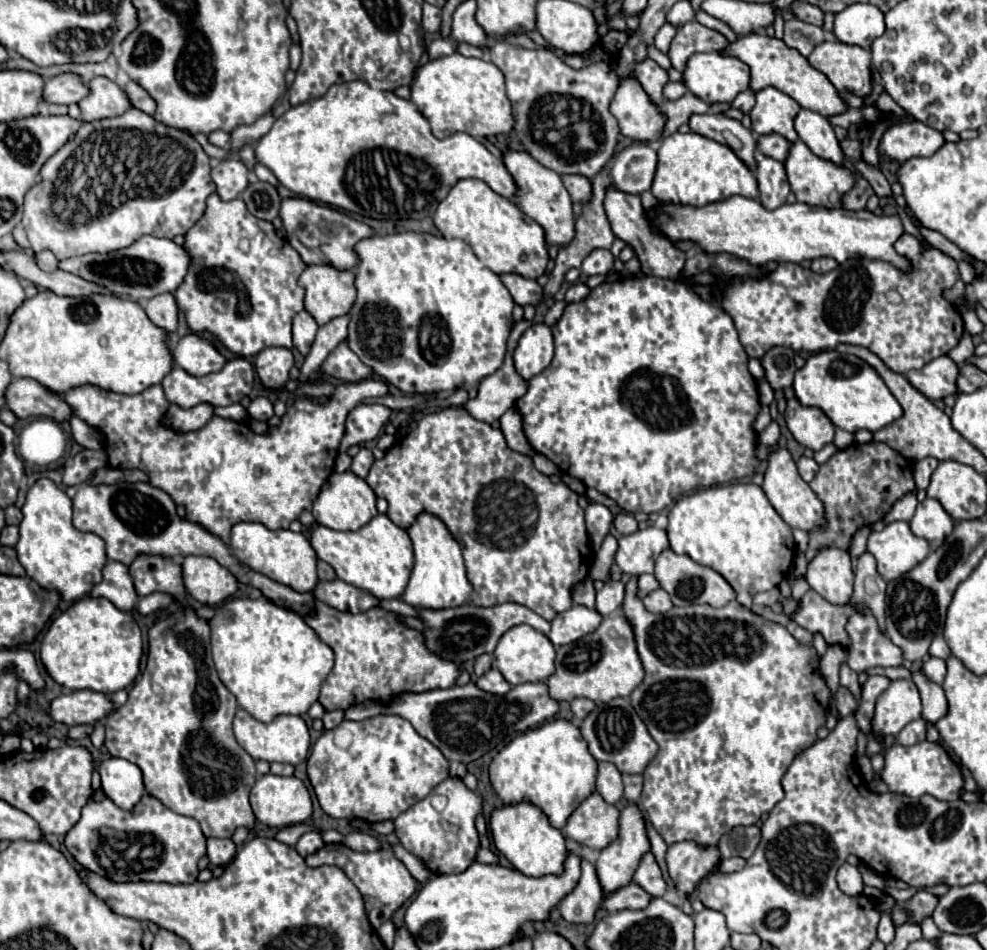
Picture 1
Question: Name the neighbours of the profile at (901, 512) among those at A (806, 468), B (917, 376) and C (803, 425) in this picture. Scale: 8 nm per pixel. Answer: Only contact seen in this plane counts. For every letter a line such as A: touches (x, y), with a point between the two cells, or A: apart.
A: apart
B: apart
C: apart

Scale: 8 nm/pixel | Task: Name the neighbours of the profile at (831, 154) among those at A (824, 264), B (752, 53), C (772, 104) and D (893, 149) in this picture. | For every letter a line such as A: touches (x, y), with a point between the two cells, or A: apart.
A: apart
B: touches (816, 111)
C: touches (794, 126)
D: apart

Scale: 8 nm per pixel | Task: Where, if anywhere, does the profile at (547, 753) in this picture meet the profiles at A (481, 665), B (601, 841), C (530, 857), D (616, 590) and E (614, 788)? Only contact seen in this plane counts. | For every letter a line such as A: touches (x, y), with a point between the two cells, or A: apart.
A: apart
B: touches (575, 808)
C: touches (539, 808)
D: apart
E: touches (596, 776)

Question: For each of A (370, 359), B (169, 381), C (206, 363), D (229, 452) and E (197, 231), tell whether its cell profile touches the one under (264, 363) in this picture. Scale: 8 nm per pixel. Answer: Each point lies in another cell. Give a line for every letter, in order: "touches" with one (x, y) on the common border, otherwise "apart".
A: apart
B: touches (254, 370)
C: apart
D: apart
E: touches (274, 346)

